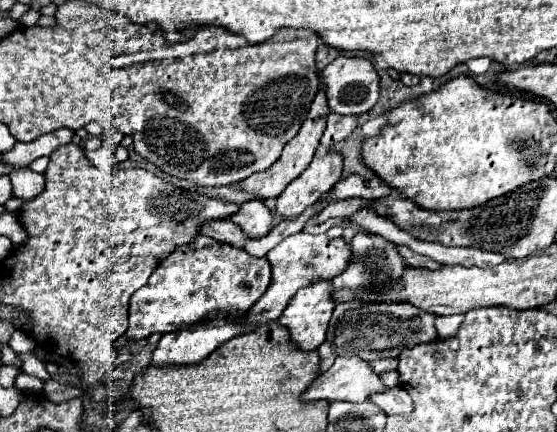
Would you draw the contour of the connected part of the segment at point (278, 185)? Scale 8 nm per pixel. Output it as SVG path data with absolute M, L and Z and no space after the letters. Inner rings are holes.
M323 85L319 87L313 103L311 103L311 109L309 109L309 115L303 123L303 127L299 129L297 137L293 137L293 141L289 141L289 145L285 145L283 149L283 155L281 155L281 161L277 161L277 165L271 165L267 171L261 171L261 173L253 173L249 175L245 181L237 183L235 187L237 189L243 189L247 193L253 193L253 195L259 195L263 199L271 199L271 197L279 197L279 193L295 179L299 177L307 165L311 163L313 159L313 153L315 149L319 147L319 141L321 141L321 135L325 131L325 125L327 125L327 115L329 115L329 105L327 105L327 91L323 89Z

